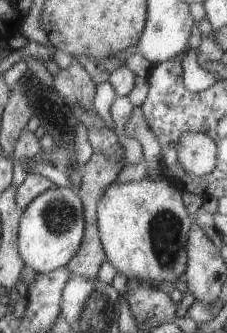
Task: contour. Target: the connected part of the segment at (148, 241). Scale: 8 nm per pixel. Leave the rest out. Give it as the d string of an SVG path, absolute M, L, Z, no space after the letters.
M162 173L150 175L141 181L119 182L115 180L104 192L97 206L97 223L105 258L126 277L152 281L158 288L165 282L182 279L186 270L186 245L190 227L194 224L182 201L183 190Z

